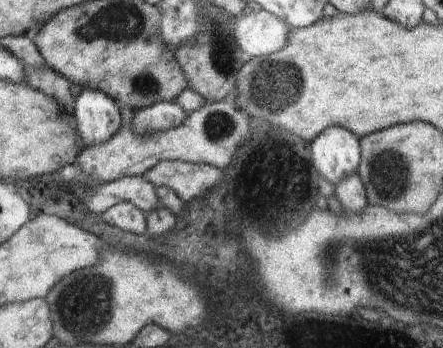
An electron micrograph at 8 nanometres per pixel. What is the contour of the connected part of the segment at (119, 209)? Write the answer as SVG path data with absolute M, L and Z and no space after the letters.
M129 201L118 202L100 216L111 227L119 227L135 235L146 233L146 213Z

